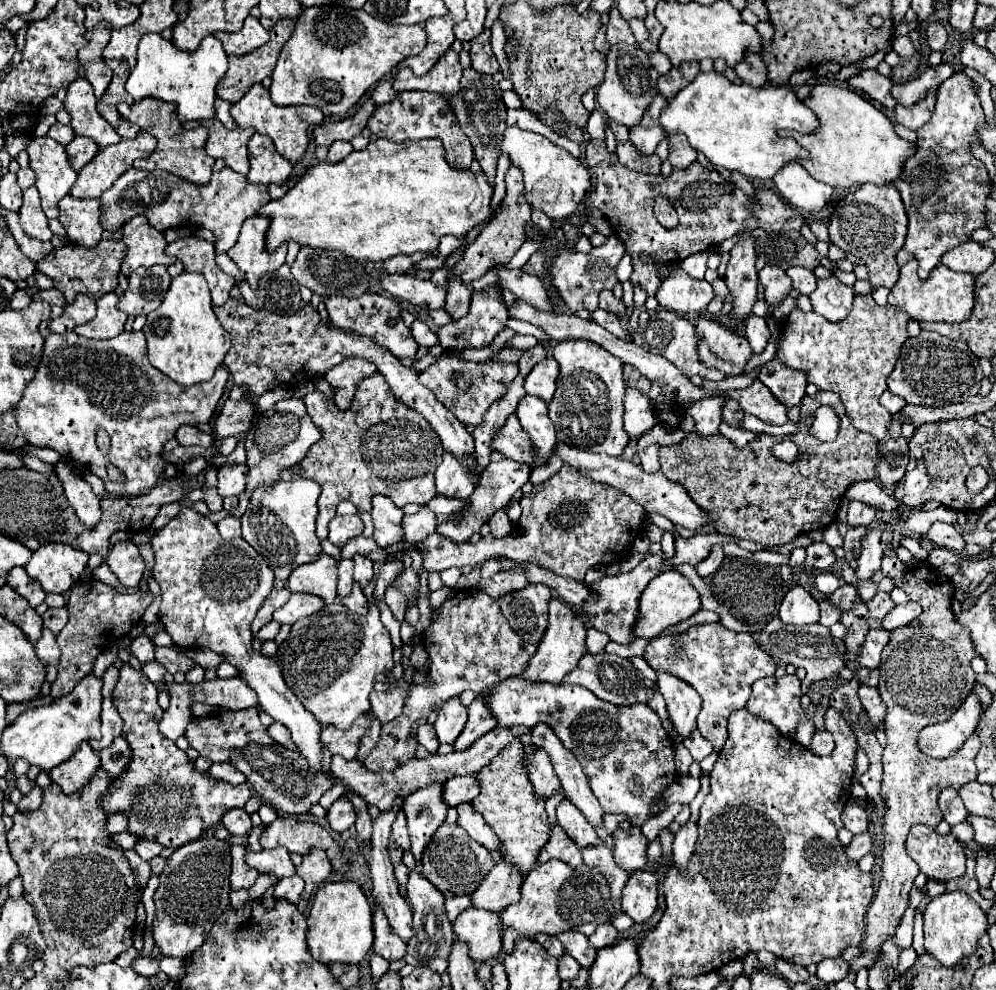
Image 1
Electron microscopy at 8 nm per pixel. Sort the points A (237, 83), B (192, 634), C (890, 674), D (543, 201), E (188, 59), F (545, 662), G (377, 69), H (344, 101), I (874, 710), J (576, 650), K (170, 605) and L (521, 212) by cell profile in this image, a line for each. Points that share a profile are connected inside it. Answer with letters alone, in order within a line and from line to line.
A
B K
C
D
E
F J
G H
I
L

